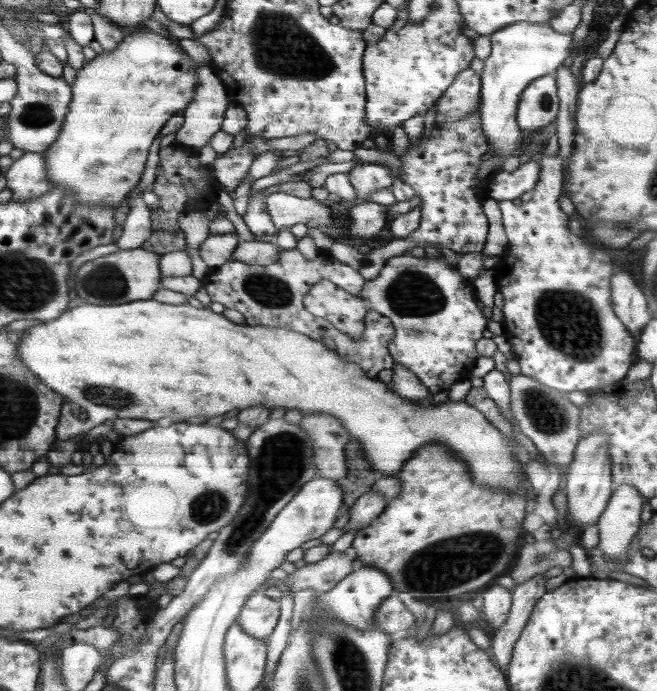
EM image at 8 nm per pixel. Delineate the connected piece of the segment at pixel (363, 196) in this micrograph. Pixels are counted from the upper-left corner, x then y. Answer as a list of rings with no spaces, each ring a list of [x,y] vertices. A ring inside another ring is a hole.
[[[358,162],[348,176],[352,186],[356,189],[359,201],[370,200],[368,195],[372,191],[378,191],[382,187],[392,187],[390,184],[394,183],[390,178],[390,167],[386,168],[386,164],[378,162]]]

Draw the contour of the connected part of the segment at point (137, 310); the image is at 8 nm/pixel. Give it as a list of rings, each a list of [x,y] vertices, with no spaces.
[[[154,299],[148,300],[137,300],[134,302],[127,303],[114,303],[102,306],[96,306],[94,304],[80,304],[78,308],[72,308],[72,310],[66,310],[60,318],[55,318],[51,321],[40,322],[40,324],[30,324],[30,328],[24,330],[24,336],[20,339],[20,348],[16,349],[18,358],[24,362],[24,366],[42,382],[46,384],[50,390],[54,390],[56,394],[80,404],[84,408],[84,412],[88,412],[88,419],[86,419],[86,428],[90,426],[98,426],[103,424],[105,420],[115,420],[116,418],[146,418],[146,420],[160,420],[160,418],[166,418],[174,412],[180,412],[184,414],[182,420],[188,420],[192,416],[218,416],[218,414],[224,414],[224,412],[230,412],[230,410],[242,410],[242,408],[248,408],[248,406],[254,406],[254,404],[264,404],[266,407],[271,409],[277,407],[283,407],[285,410],[288,409],[300,409],[303,415],[308,413],[314,413],[314,411],[320,411],[320,413],[330,413],[340,419],[340,425],[346,427],[350,431],[351,440],[357,440],[363,447],[365,452],[365,459],[368,459],[369,464],[373,467],[373,470],[380,472],[382,475],[398,475],[398,473],[406,465],[407,461],[415,457],[417,450],[423,449],[423,446],[428,444],[441,444],[445,448],[449,448],[453,454],[465,460],[469,464],[469,470],[472,474],[476,472],[476,476],[473,478],[480,478],[480,482],[488,484],[488,486],[502,486],[502,489],[514,490],[519,488],[523,484],[523,480],[528,480],[523,470],[524,466],[518,466],[518,460],[512,456],[512,450],[508,444],[504,444],[502,440],[502,432],[498,432],[498,428],[494,428],[494,425],[490,426],[486,422],[486,418],[482,416],[482,412],[478,412],[474,406],[464,402],[452,402],[446,401],[435,405],[431,399],[424,400],[423,402],[410,402],[406,398],[402,398],[400,394],[396,394],[394,390],[389,388],[387,384],[376,380],[375,375],[363,371],[358,364],[352,364],[352,362],[344,362],[344,358],[340,358],[340,354],[336,350],[328,348],[323,342],[316,342],[304,334],[298,332],[292,332],[292,330],[286,330],[286,328],[280,328],[280,330],[268,330],[266,326],[240,326],[240,324],[232,324],[230,320],[226,320],[224,316],[220,314],[214,314],[210,310],[198,310],[198,308],[192,308],[192,305],[186,303],[182,304],[164,304]]]

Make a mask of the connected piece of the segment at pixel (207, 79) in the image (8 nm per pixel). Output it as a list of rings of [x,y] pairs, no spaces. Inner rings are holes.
[[[205,64],[196,69],[196,94],[191,105],[183,111],[184,120],[182,126],[175,132],[175,140],[184,142],[188,146],[196,146],[200,149],[204,145],[209,144],[211,136],[220,131],[222,127],[223,114],[227,110],[230,101],[238,100],[226,94],[224,84],[218,78],[213,65]]]

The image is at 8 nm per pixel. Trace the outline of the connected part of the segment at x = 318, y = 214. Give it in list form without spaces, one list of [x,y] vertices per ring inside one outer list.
[[[274,191],[266,197],[266,212],[277,229],[290,229],[294,224],[306,224],[315,221],[319,228],[332,225],[330,204],[320,202],[313,197],[299,198],[286,192]]]

